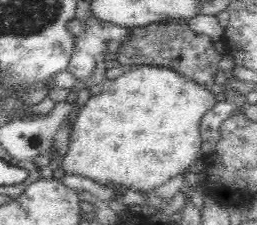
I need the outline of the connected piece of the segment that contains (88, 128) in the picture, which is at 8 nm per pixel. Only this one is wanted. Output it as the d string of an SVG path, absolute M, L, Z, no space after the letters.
M147 65L130 66L121 75L103 82L102 85L103 88L101 93L88 98L85 104L80 108L76 122L72 125L69 138L69 152L67 152L67 156L61 161L66 174L79 175L91 179L99 185L106 186L109 183L120 184L121 186L126 186L130 189L133 188L133 191L137 191L138 193L143 193L157 190L160 185L163 185L173 177L184 173L186 169L194 164L196 159L201 158L203 150L200 122L203 115L206 112L209 112L217 102L215 100L215 94L211 93L205 85L197 84L197 82L193 82L193 80L175 72L173 69L163 66Z

